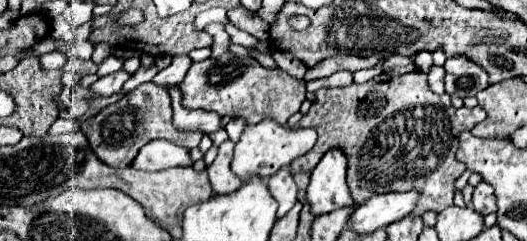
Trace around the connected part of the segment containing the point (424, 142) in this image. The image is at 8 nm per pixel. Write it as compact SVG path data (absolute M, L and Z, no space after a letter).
M410 72L400 78L390 78L386 82L374 82L368 80L364 84L350 84L344 88L322 88L316 92L316 102L312 104L310 112L302 116L302 120L292 126L296 128L314 128L318 132L316 146L302 158L294 160L290 164L290 172L312 172L314 166L320 162L320 158L332 150L338 148L346 154L348 160L348 188L352 194L354 204L362 204L374 194L386 194L386 192L406 192L406 190L418 190L418 206L410 212L410 216L422 216L424 212L442 212L452 204L454 198L454 182L462 176L466 166L456 160L456 148L458 148L458 136L464 130L472 130L478 122L486 118L486 112L476 108L458 108L454 110L450 106L448 94L434 94L428 88L426 74L424 72Z

